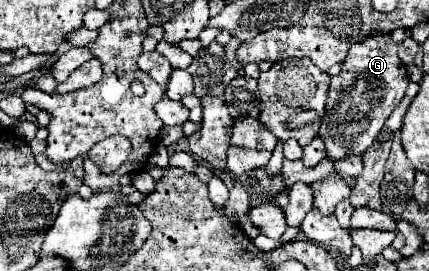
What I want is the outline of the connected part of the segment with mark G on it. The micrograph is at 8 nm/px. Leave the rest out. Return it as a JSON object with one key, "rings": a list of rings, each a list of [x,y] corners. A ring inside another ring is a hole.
{"rings":[[[374,31],[362,43],[352,45],[348,57],[342,63],[340,75],[332,77],[326,113],[318,131],[318,137],[326,145],[328,157],[344,159],[350,155],[362,155],[370,147],[370,141],[374,141],[374,137],[384,127],[386,117],[402,99],[406,85],[406,67],[402,65],[396,53],[396,43],[388,33]]]}

